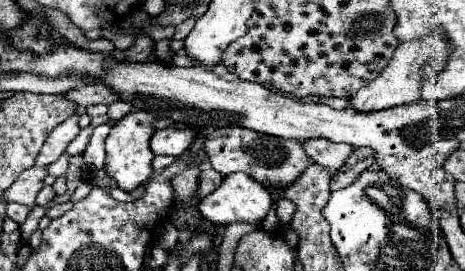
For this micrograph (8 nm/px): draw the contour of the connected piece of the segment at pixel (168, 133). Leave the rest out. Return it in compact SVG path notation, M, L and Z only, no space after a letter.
M166 128L166 130L156 130L150 140L150 148L156 156L172 156L178 158L184 154L190 144L194 142L194 130L190 128Z

